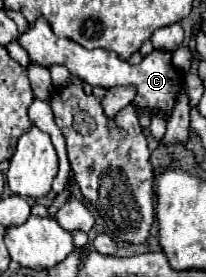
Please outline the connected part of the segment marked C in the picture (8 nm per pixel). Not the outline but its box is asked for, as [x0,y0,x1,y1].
[16,17,182,113]

